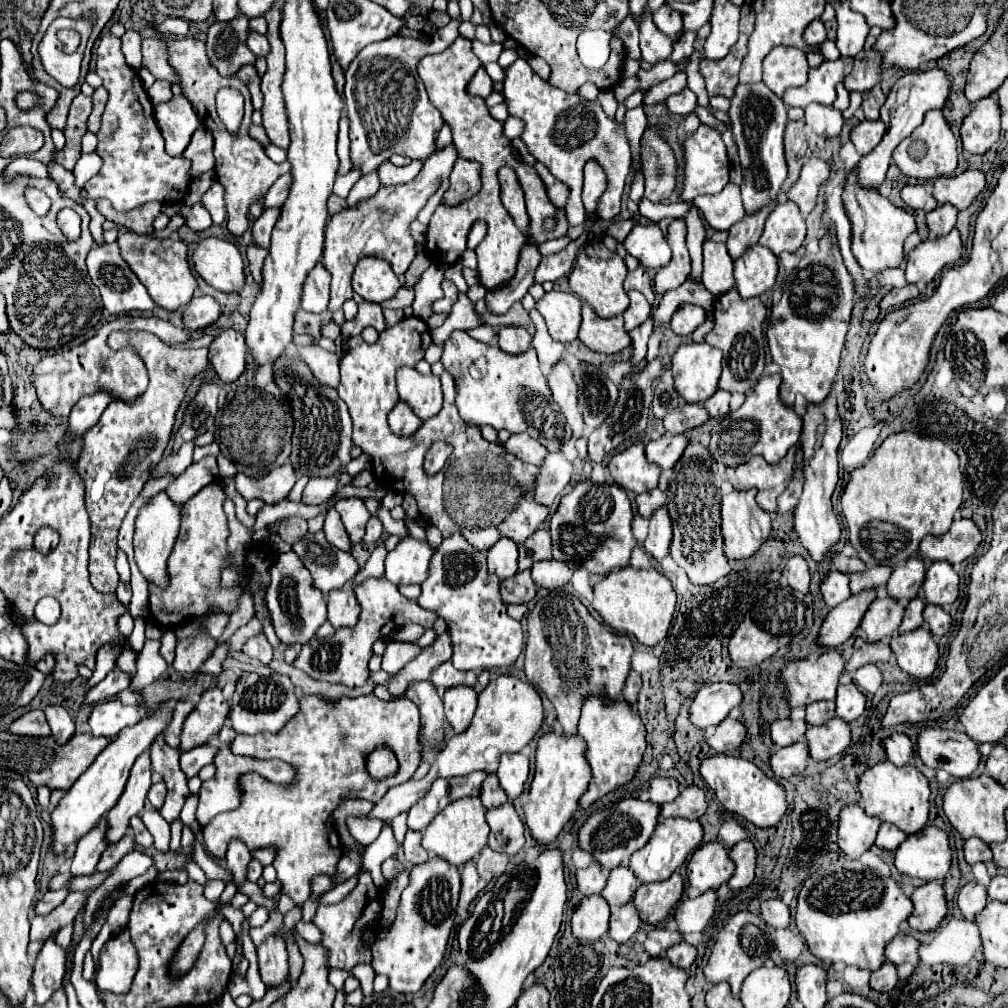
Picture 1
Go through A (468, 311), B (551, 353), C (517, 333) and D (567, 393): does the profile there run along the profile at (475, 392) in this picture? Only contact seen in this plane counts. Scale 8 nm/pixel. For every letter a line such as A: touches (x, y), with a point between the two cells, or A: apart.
A: touches (451, 333)
B: touches (538, 362)
C: touches (511, 354)
D: touches (552, 396)

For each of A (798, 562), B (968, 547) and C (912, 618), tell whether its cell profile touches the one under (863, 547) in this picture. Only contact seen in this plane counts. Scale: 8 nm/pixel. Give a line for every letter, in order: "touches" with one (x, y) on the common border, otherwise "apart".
A: apart
B: touches (935, 535)
C: apart

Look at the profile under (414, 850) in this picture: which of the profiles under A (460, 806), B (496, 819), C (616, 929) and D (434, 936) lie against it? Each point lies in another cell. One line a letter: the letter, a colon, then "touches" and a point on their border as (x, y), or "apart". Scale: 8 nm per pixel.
A: touches (422, 846)
B: apart
C: apart
D: touches (422, 862)

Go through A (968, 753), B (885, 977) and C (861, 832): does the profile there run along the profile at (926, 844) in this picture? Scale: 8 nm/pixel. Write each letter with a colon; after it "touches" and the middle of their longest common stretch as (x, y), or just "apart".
A: apart
B: apart
C: apart

